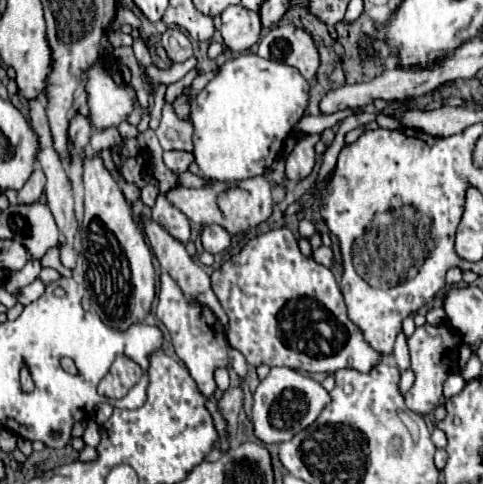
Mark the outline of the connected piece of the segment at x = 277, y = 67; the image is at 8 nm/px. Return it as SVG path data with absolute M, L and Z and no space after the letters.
M240 54L222 64L190 108L194 124L194 158L210 180L240 182L264 174L276 160L294 124L310 102L310 84L284 62L268 62L258 54Z

